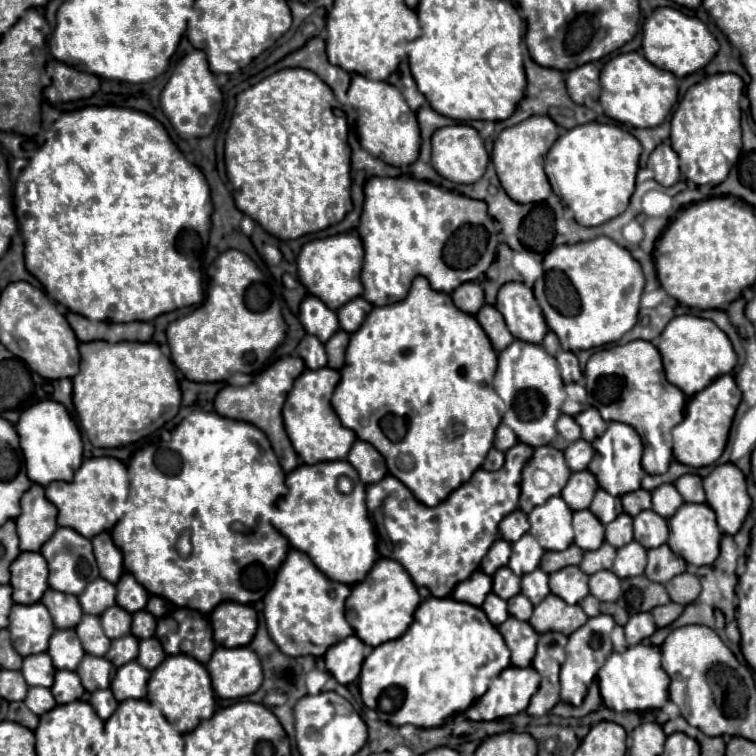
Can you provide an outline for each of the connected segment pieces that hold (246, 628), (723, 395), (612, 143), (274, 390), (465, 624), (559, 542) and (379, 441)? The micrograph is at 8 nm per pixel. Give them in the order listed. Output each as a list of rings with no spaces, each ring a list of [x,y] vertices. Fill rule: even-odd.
[[[224,601],[210,615],[218,645],[248,645],[258,627],[257,611],[252,604]]]
[[[724,375],[724,379],[718,377],[716,381],[712,381],[712,385],[708,385],[706,389],[702,389],[694,397],[690,397],[684,421],[672,429],[674,457],[680,463],[684,463],[688,467],[696,467],[696,469],[712,465],[726,447],[732,419],[734,419],[740,399],[742,399],[742,393],[740,393],[738,385],[734,383],[732,375]]]
[[[584,123],[566,131],[548,151],[546,173],[560,199],[574,211],[580,225],[596,227],[624,213],[634,193],[640,141],[618,125]]]
[[[282,357],[282,359],[274,361],[270,367],[266,367],[260,375],[256,375],[248,385],[226,385],[214,397],[214,409],[216,409],[218,415],[238,419],[238,421],[248,421],[248,423],[256,425],[258,429],[262,429],[268,435],[268,439],[272,443],[272,449],[278,455],[280,465],[286,473],[292,471],[294,467],[298,467],[300,459],[298,459],[296,451],[292,449],[288,435],[284,433],[282,405],[284,405],[284,399],[286,399],[288,391],[292,389],[294,379],[302,371],[304,371],[304,361],[300,357]]]
[[[428,597],[416,609],[414,621],[402,637],[374,647],[366,657],[360,673],[360,693],[364,705],[382,713],[392,725],[410,723],[414,727],[440,727],[448,717],[464,713],[478,697],[482,697],[490,681],[508,665],[510,649],[480,607],[452,597]]]
[[[550,497],[530,515],[530,533],[546,551],[564,551],[574,541],[572,509],[562,497]]]
[[[416,277],[406,299],[384,307],[374,307],[360,329],[350,335],[346,363],[340,369],[342,379],[332,395],[332,407],[346,429],[352,429],[358,439],[368,441],[382,453],[390,475],[400,479],[422,505],[436,507],[454,489],[466,483],[476,469],[480,469],[486,453],[492,447],[496,427],[500,425],[504,413],[504,401],[500,401],[500,395],[492,387],[496,357],[498,355],[476,317],[460,311],[450,293],[432,289],[426,277]],[[454,419],[466,425],[466,433],[454,441],[446,441],[444,429]]]

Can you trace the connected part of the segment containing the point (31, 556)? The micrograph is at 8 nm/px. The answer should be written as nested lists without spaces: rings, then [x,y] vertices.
[[[24,551],[10,565],[10,585],[14,589],[12,599],[22,605],[30,605],[42,599],[48,589],[48,563],[40,553]]]

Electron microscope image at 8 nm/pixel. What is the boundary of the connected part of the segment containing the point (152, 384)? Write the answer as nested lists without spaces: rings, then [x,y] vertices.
[[[90,341],[90,343],[80,343],[80,355],[82,355],[80,373],[72,379],[74,407],[76,407],[79,427],[94,447],[122,447],[128,443],[136,443],[142,437],[158,431],[164,423],[168,423],[178,413],[182,391],[176,379],[176,367],[162,353],[158,343]]]

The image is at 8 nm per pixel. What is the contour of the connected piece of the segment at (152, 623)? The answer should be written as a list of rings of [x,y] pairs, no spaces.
[[[148,611],[134,613],[132,617],[134,617],[134,621],[132,621],[132,635],[134,637],[144,639],[144,637],[152,637],[154,635],[154,631],[156,631],[156,617],[152,617]]]

